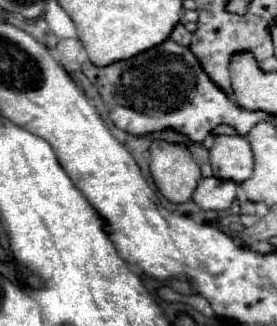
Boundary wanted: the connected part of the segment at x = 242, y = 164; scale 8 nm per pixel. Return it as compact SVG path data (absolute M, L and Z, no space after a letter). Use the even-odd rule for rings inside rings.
M220 135L210 149L210 165L216 179L242 183L252 175L252 149L242 135Z

